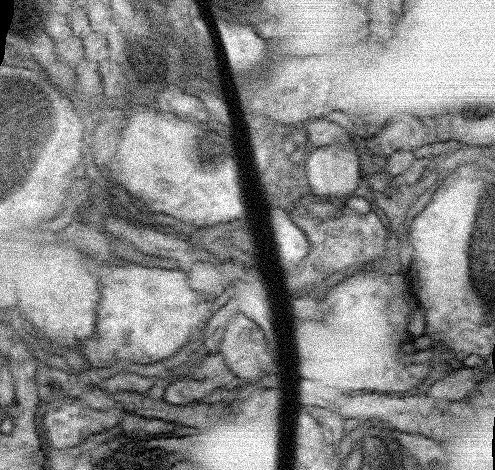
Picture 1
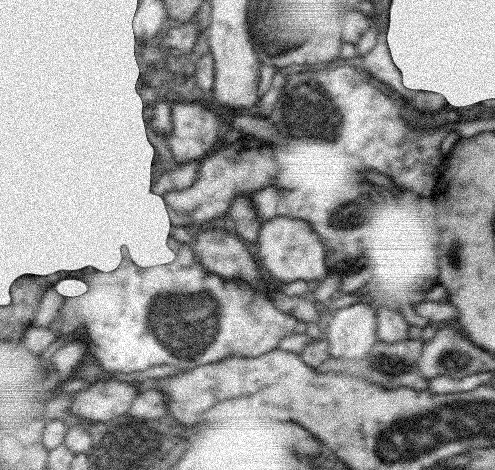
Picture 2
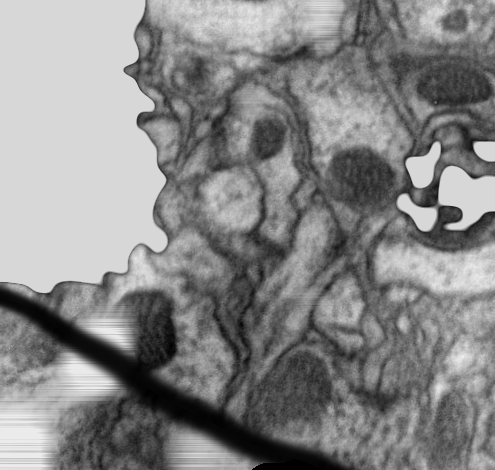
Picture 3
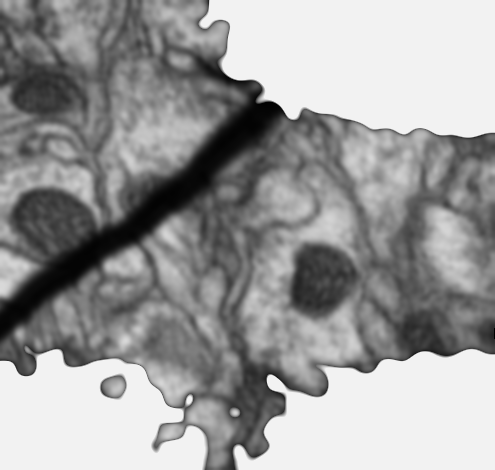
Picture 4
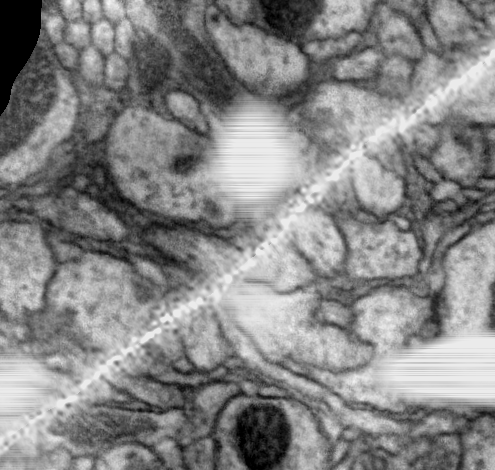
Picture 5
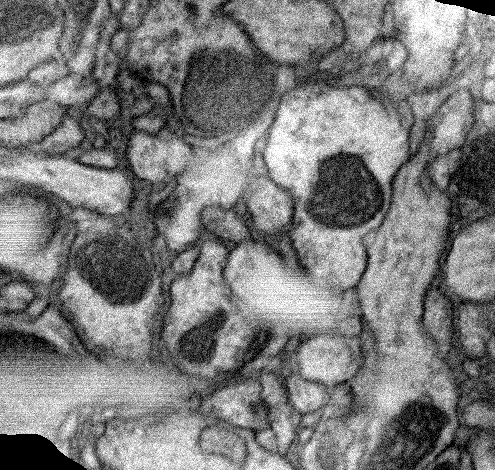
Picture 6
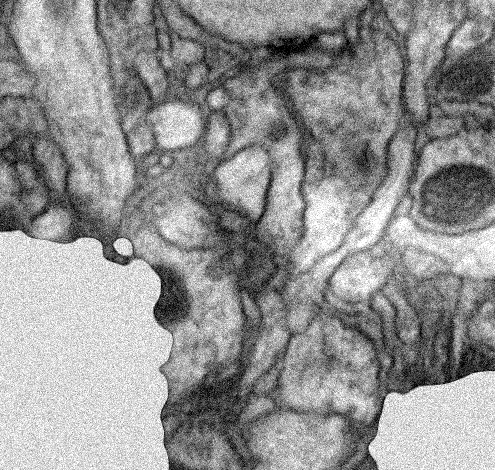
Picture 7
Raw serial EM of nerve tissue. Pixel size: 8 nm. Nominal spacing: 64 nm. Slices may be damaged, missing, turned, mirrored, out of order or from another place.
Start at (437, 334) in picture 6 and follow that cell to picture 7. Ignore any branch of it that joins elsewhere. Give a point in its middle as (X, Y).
(47, 154)

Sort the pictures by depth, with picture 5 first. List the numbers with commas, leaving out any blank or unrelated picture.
5, 1, 7, 4, 3, 2, 6

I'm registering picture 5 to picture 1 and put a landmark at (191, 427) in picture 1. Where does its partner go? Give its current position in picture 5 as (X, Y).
(143, 403)

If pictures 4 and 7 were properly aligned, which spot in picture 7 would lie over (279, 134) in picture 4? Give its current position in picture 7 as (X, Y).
(187, 170)

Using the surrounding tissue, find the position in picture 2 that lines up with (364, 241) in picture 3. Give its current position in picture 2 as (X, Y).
(253, 111)

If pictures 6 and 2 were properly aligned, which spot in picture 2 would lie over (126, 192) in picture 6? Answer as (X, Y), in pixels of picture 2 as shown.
(230, 107)

